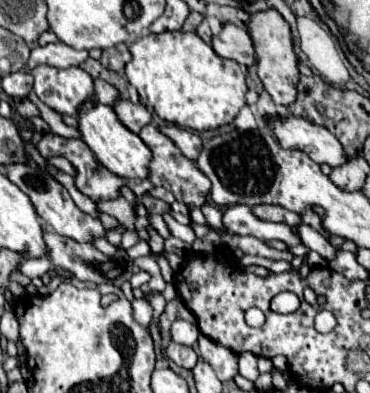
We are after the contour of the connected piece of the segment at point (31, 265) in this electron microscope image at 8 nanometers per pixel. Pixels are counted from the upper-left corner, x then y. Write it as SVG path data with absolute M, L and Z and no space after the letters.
M43 257L43 259L23 259L23 261L19 261L17 271L23 273L23 275L27 275L29 279L43 277L45 273L51 273L53 277L63 277L67 281L73 279L71 271L63 271L61 267L55 267L47 257Z

